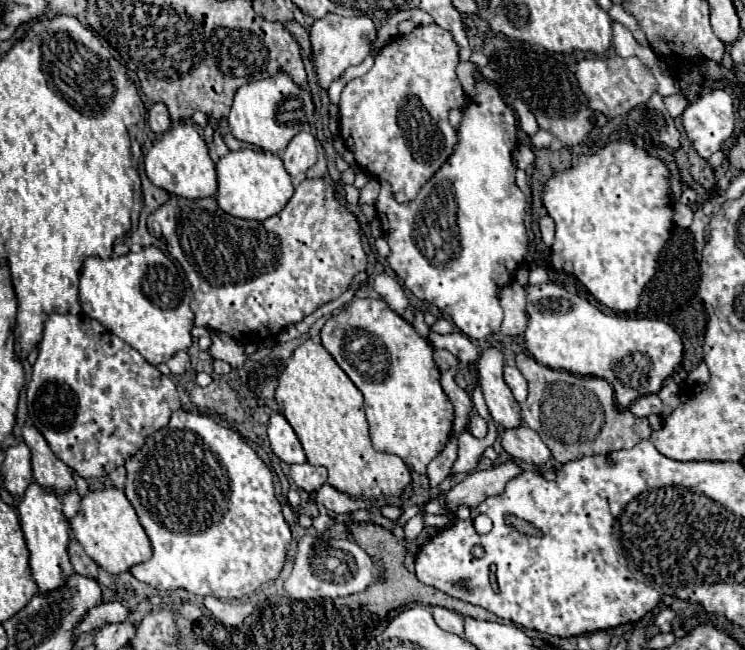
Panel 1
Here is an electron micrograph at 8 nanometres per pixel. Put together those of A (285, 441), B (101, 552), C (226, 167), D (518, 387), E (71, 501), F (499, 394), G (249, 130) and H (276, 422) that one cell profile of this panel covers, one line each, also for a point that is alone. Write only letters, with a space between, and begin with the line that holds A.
A H
B
C
D
E
F
G

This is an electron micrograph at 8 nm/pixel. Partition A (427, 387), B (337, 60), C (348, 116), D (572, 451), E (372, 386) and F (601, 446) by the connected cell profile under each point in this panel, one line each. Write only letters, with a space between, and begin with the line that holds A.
A E
B
C
D F

